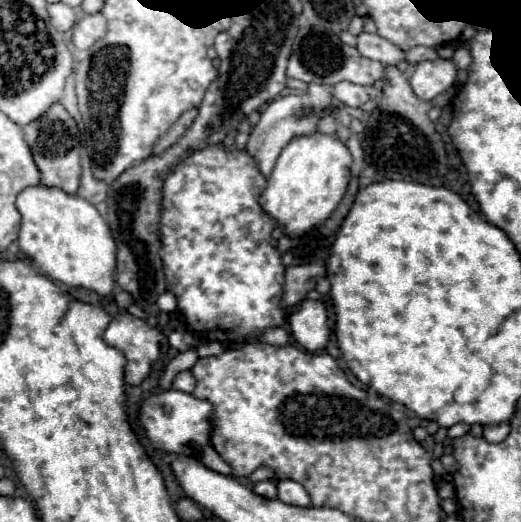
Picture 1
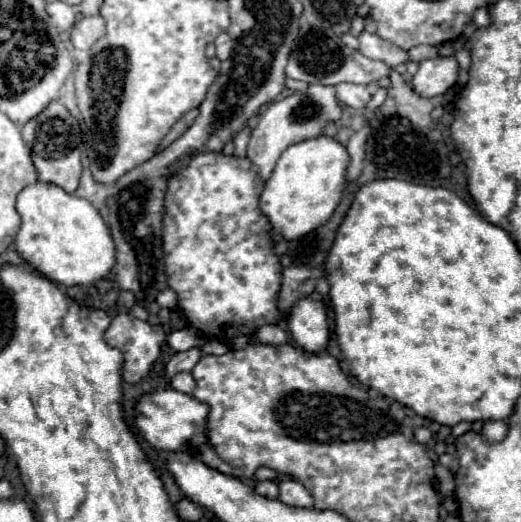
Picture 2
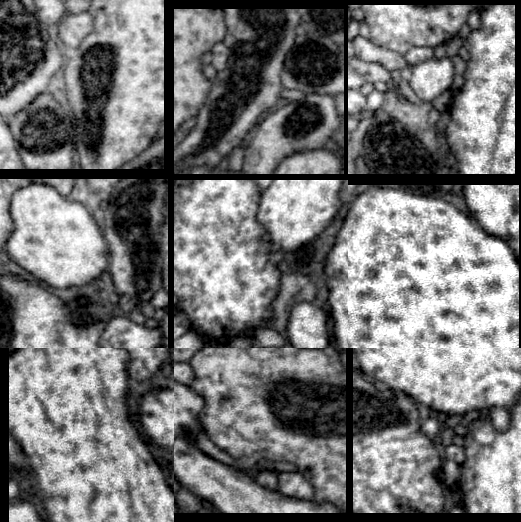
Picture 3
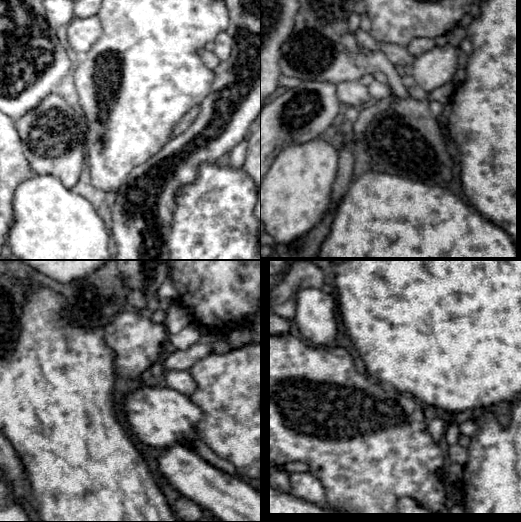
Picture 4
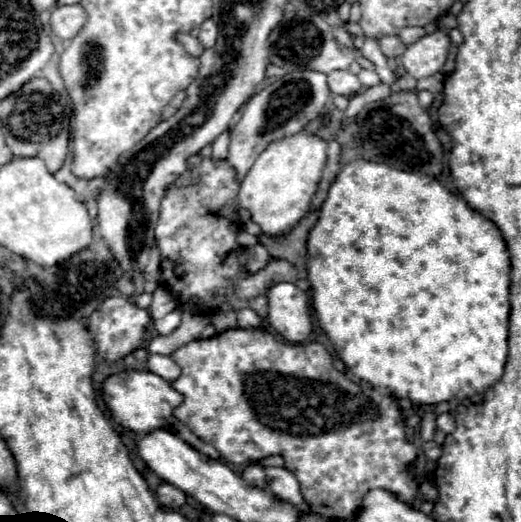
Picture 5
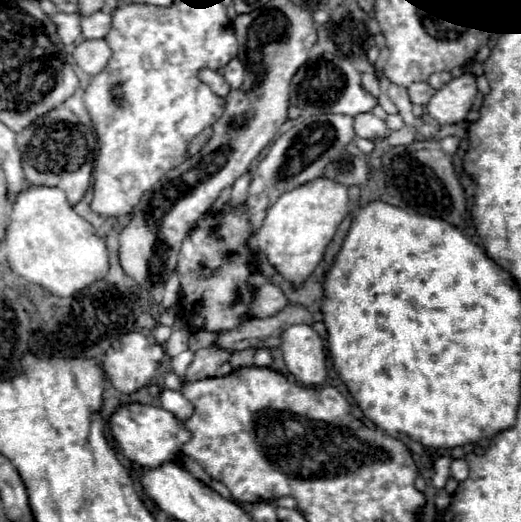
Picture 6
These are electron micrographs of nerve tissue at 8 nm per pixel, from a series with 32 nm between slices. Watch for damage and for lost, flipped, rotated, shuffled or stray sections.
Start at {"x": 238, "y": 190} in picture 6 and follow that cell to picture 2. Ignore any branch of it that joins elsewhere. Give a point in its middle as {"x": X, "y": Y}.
{"x": 242, "y": 139}

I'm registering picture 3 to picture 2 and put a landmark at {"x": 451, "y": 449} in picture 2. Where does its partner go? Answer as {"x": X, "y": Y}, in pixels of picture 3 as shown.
{"x": 456, "y": 440}

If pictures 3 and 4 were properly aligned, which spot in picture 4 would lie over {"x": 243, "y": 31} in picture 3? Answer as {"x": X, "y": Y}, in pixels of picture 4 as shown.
{"x": 246, "y": 20}

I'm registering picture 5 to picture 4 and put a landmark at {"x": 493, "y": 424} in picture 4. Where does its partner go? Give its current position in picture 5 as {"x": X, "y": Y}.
{"x": 466, "y": 420}

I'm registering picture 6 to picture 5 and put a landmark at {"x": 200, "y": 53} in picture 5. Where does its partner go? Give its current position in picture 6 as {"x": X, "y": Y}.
{"x": 225, "y": 91}

